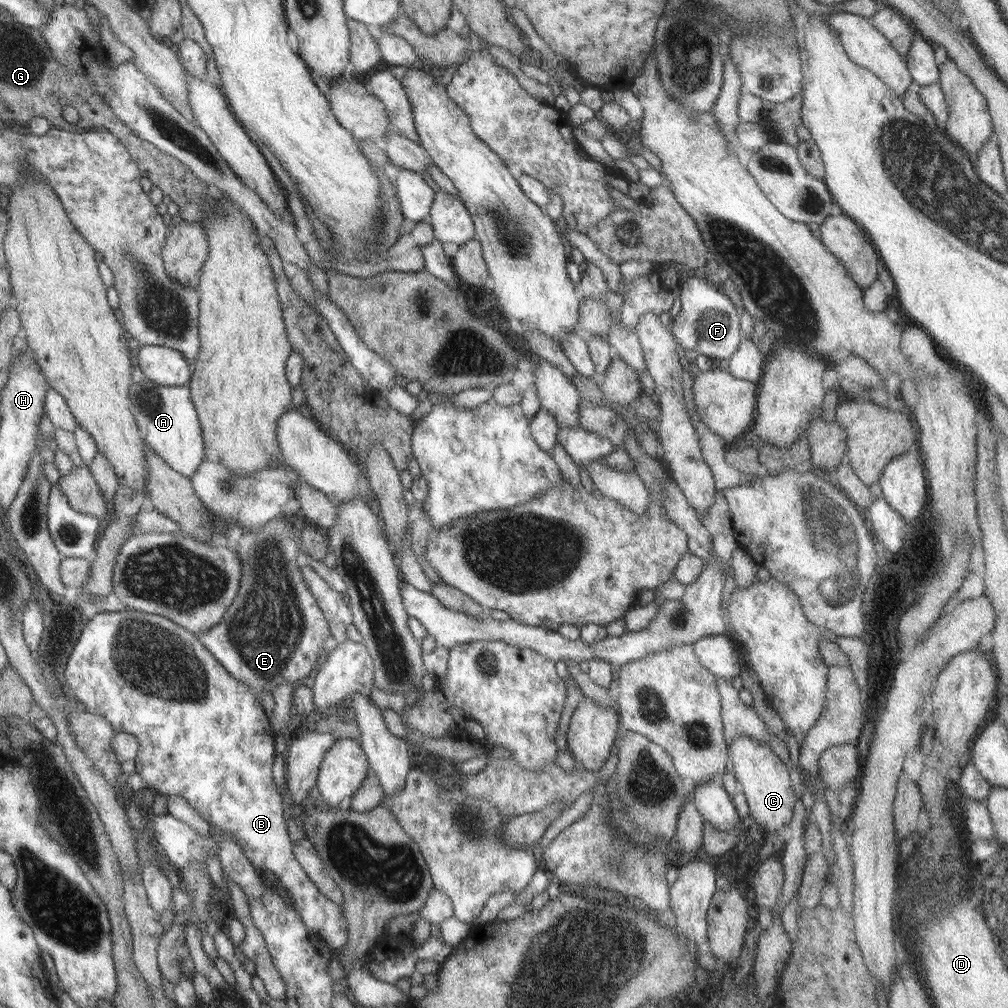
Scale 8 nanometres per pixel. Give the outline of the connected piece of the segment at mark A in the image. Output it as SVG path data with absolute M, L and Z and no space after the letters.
M144 379L131 387L131 400L133 412L146 445L162 460L185 477L190 479L199 467L204 463L204 441L202 430L194 410L191 394L186 387L170 387L156 384L151 380Z

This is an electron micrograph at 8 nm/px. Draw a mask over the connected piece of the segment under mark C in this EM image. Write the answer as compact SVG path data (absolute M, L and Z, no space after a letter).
M737 736L728 745L730 771L743 788L750 817L761 825L766 833L787 833L790 821L794 816L796 794L792 787L788 767L778 759L770 745L754 741L747 736Z

